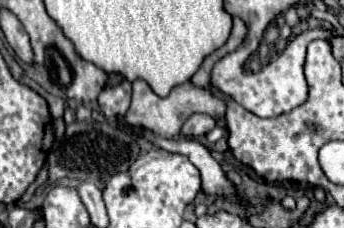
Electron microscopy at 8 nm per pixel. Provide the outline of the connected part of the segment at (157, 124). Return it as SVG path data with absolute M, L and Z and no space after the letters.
M135 80L133 82L133 102L131 102L131 108L125 114L125 122L129 126L151 130L161 138L177 138L181 134L183 122L195 112L211 114L211 116L219 118L219 116L225 114L225 104L221 100L213 98L209 90L201 90L201 88L191 86L191 82L175 86L167 98L159 98L143 80Z

